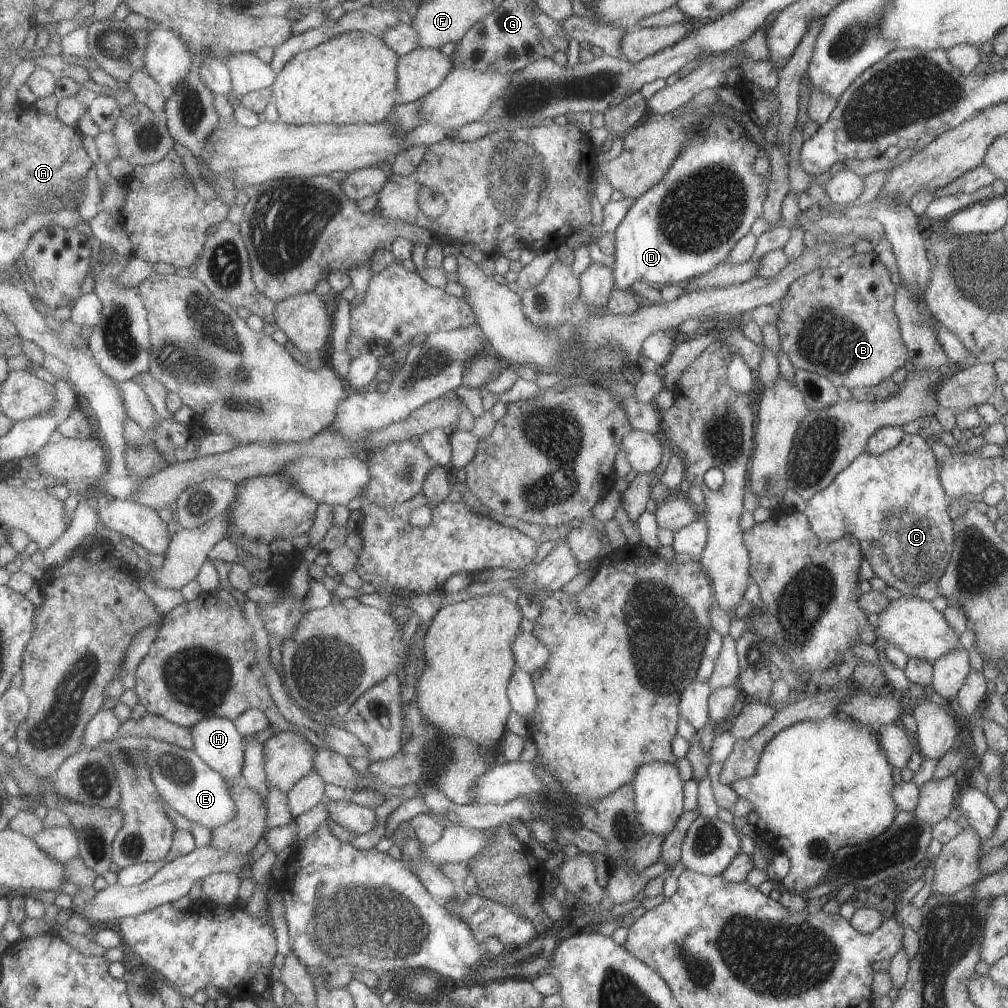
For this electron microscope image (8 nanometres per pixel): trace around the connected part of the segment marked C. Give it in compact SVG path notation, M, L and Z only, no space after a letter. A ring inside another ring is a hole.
M905 433L895 448L881 454L861 452L851 460L835 478L819 492L806 500L803 513L809 522L809 530L821 542L835 542L839 538L853 536L859 544L859 554L864 558L874 576L881 578L885 586L891 586L903 597L919 598L931 602L938 595L938 580L943 574L953 550L954 520L948 513L948 502L938 477L937 463L922 433Z

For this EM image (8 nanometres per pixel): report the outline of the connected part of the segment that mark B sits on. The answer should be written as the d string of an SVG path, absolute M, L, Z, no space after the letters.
M867 252L852 254L842 259L837 267L820 267L795 278L779 301L781 310L776 324L780 348L793 367L825 376L835 388L841 386L850 391L852 388L875 386L903 366L908 360L908 352L901 340L899 323L893 310L895 286L889 275L877 255Z

